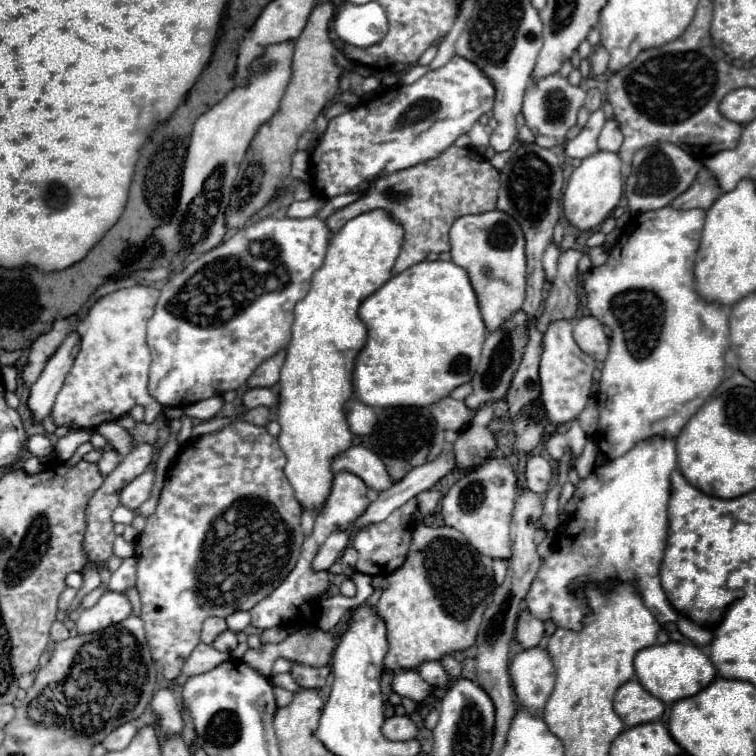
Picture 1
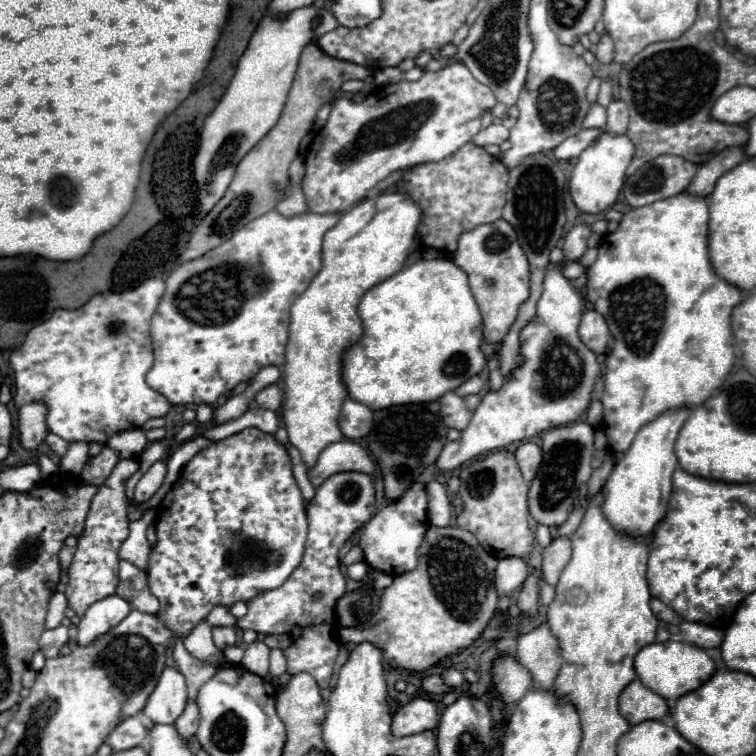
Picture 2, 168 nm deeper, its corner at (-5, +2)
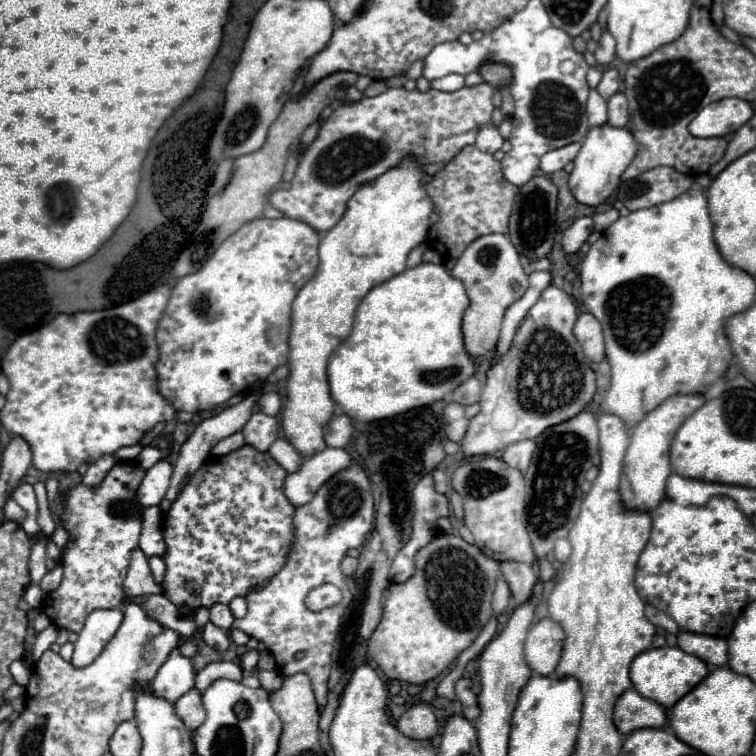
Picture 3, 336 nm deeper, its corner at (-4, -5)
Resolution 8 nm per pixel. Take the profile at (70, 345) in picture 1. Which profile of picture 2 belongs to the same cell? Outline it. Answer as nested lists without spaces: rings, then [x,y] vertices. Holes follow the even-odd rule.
[[[42,402],[24,404],[18,410],[18,432],[20,432],[20,444],[24,448],[34,450],[44,442],[48,434],[46,416],[48,416],[48,408]]]

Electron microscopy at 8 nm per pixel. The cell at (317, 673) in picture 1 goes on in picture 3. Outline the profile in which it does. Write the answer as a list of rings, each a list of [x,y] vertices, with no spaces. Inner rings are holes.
[[[351,461],[347,469],[335,473],[329,481],[323,483],[307,505],[295,509],[295,539],[283,569],[265,585],[255,587],[247,593],[247,615],[243,619],[235,619],[233,623],[233,629],[239,629],[267,645],[277,661],[277,669],[285,677],[301,671],[307,673],[311,677],[319,707],[325,707],[327,703],[327,679],[339,621],[353,599],[351,591],[347,591],[345,575],[341,573],[341,561],[349,549],[359,549],[365,543],[373,531],[373,519],[375,509],[369,479],[361,465]],[[323,583],[333,583],[343,589],[343,599],[339,605],[315,613],[305,607],[305,597],[311,589]],[[297,653],[303,653],[303,657],[297,659]]]

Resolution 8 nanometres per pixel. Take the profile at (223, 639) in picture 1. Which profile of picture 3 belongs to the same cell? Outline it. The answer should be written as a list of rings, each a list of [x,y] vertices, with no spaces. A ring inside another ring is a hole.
[[[211,621],[203,627],[203,641],[205,641],[209,647],[217,649],[217,651],[225,651],[225,649],[229,647],[229,635],[227,635],[227,631],[219,629],[219,627],[213,625]]]

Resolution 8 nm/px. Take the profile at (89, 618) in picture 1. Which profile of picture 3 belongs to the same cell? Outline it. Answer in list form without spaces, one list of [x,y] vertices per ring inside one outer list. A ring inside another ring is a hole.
[[[97,609],[89,613],[79,639],[75,641],[75,653],[71,657],[71,665],[87,667],[91,661],[99,657],[103,647],[111,641],[115,631],[123,621],[121,609]]]

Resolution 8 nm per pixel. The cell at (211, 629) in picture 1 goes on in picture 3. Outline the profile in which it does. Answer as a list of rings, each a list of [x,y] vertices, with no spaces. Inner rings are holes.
[[[215,603],[215,605],[211,607],[211,623],[215,623],[217,627],[229,631],[231,625],[233,625],[233,619],[235,619],[235,617],[233,617],[233,613],[229,611],[227,605]]]

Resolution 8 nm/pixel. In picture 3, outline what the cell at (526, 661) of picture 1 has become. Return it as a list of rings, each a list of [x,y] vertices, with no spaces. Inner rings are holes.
[[[545,617],[535,623],[525,641],[525,659],[533,673],[553,675],[563,651],[563,627]]]

